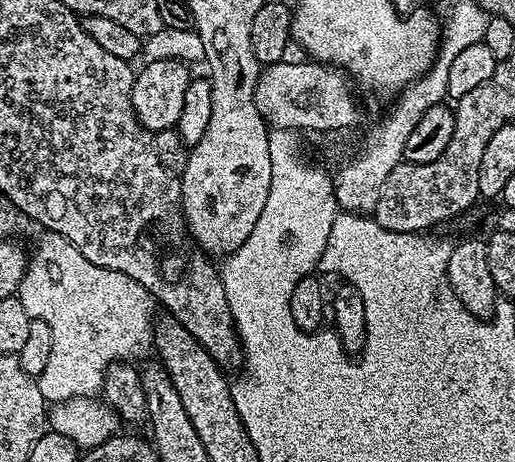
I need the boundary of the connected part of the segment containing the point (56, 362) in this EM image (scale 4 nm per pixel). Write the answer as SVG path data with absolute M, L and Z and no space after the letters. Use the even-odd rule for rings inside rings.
M48 230L40 233L37 245L31 248L31 259L21 279L19 299L27 310L29 317L47 322L51 326L53 349L51 362L47 362L47 370L36 377L39 390L47 402L66 400L72 396L96 397L105 383L105 372L114 362L125 362L129 356L139 356L145 347L154 343L154 321L149 321L150 297L145 287L136 284L129 276L115 270L107 270L103 266L95 266L95 262L87 262L83 254L68 240L57 232Z

